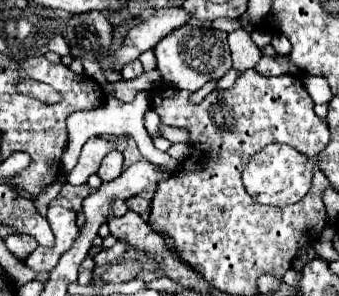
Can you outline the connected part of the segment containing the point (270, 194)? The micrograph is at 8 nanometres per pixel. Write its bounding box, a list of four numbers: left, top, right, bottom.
[242,143,312,207]

